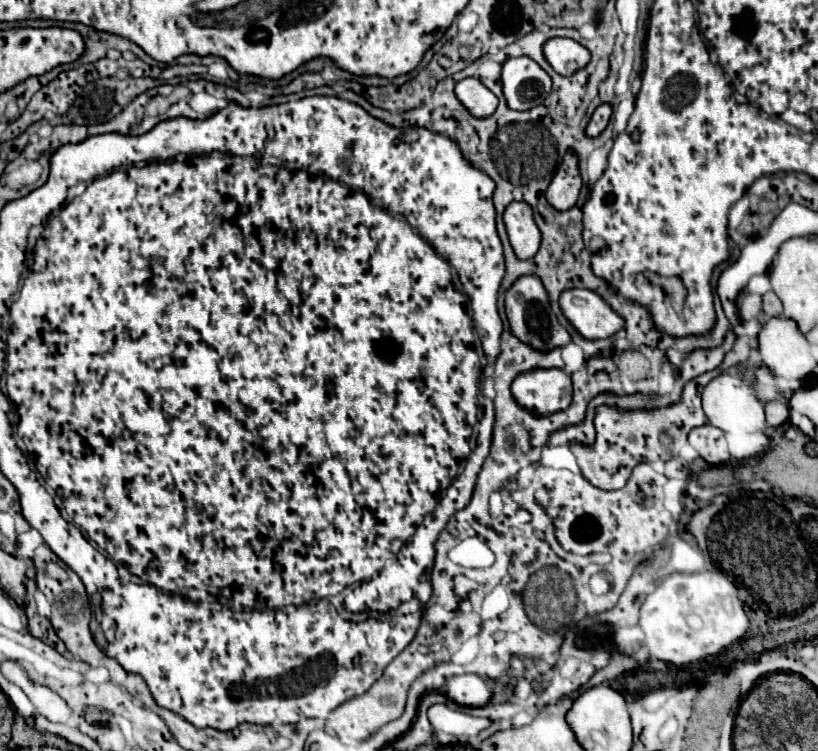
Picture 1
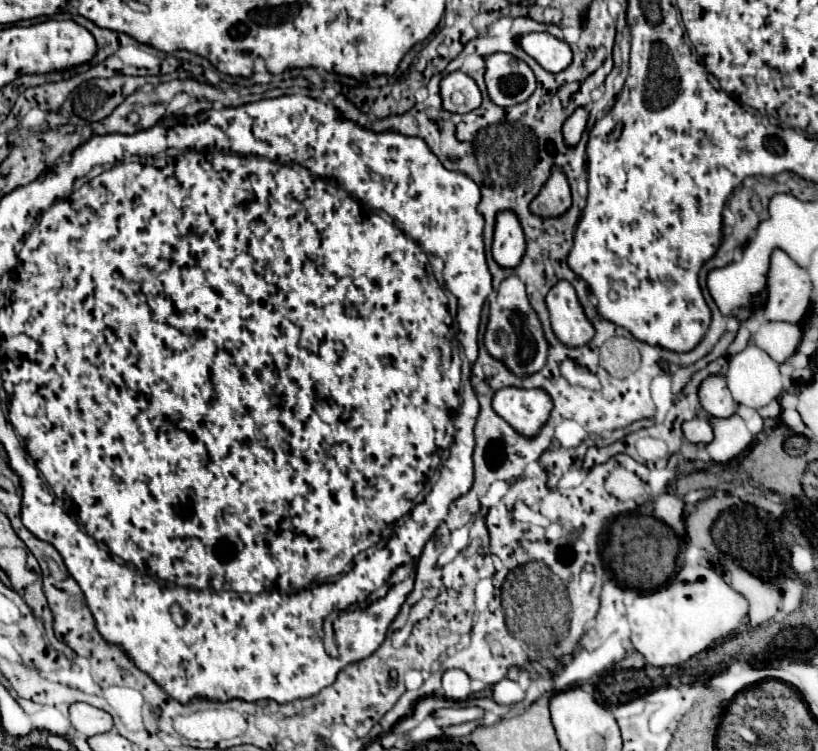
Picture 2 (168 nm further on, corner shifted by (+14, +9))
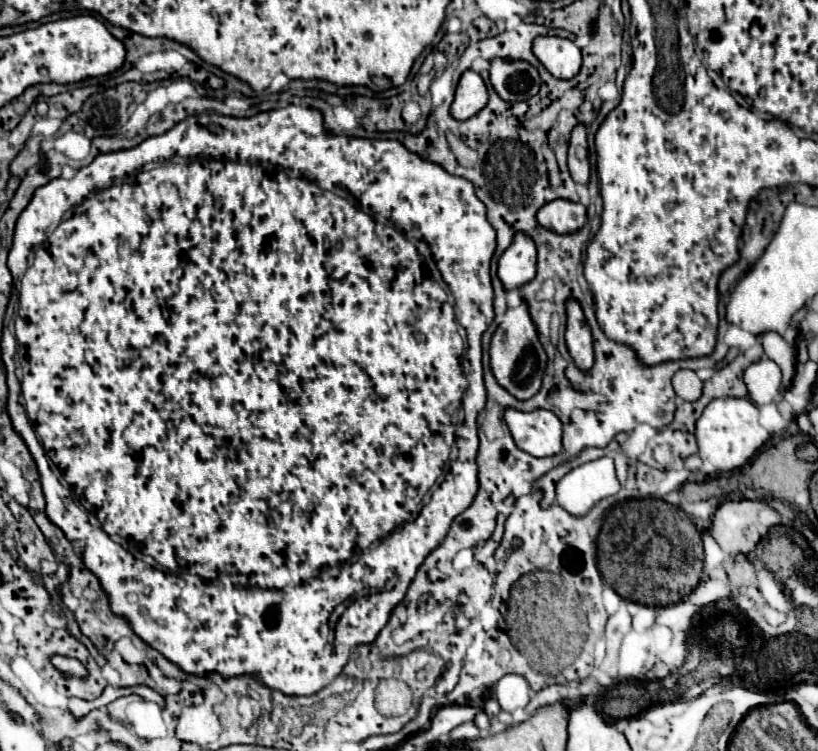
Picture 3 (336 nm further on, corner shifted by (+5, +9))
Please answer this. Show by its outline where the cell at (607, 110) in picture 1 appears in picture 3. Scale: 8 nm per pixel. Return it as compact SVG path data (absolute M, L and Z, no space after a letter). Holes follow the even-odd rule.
M579 123L571 131L569 143L569 171L575 183L589 183L589 151L587 151L587 129Z

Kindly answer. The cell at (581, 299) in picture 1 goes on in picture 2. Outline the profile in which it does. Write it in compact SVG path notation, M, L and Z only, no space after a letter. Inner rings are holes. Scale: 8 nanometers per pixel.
M558 281L546 295L552 331L566 347L582 347L594 337L594 327L586 319L576 291L568 281Z

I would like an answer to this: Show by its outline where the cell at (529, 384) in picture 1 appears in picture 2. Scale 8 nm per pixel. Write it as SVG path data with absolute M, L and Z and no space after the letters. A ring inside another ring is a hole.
M504 387L494 395L492 409L506 419L514 431L532 439L550 417L552 399L542 389Z

